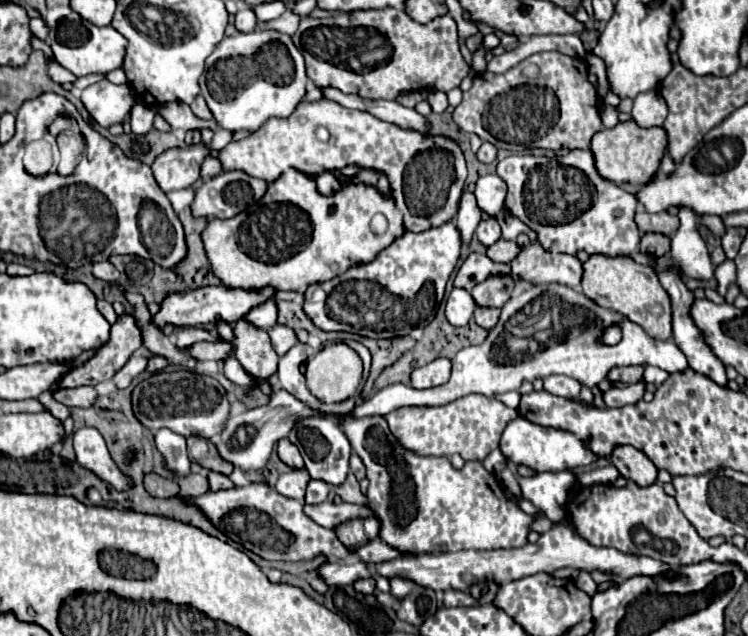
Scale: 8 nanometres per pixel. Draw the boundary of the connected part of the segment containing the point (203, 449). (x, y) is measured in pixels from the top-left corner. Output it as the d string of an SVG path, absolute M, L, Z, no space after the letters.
M188 437L188 455L198 465L202 465L210 471L218 471L222 475L230 475L234 469L232 465L226 465L226 461L222 461L218 457L214 443L210 439L204 439L204 437Z

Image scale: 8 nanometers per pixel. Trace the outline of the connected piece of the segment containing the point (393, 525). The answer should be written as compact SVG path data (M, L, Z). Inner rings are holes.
M294 345L294 349L290 349L278 363L278 379L282 387L306 407L324 417L338 417L338 425L350 441L352 451L366 467L366 479L370 481L366 493L368 505L380 521L380 539L386 545L398 553L440 553L442 543L450 543L454 549L482 551L526 545L532 517L504 493L498 479L488 473L480 461L466 461L462 469L454 469L448 457L420 457L396 441L382 415L352 417L355 401L351 398L340 403L340 407L318 405L318 401L306 393L306 381L302 381L302 365L310 355L312 349L308 345ZM396 475L400 475L400 479ZM396 487L404 493L392 493ZM410 489L414 491L410 493Z

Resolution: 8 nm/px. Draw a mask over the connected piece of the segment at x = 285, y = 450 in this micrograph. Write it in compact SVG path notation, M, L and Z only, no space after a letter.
M278 441L278 457L292 469L304 469L302 455L298 453L298 447L290 445L290 441Z

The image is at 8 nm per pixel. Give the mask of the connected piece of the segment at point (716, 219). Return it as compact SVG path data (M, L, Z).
M702 215L699 218L699 223L709 228L717 236L722 237L726 232L723 221L719 216Z

